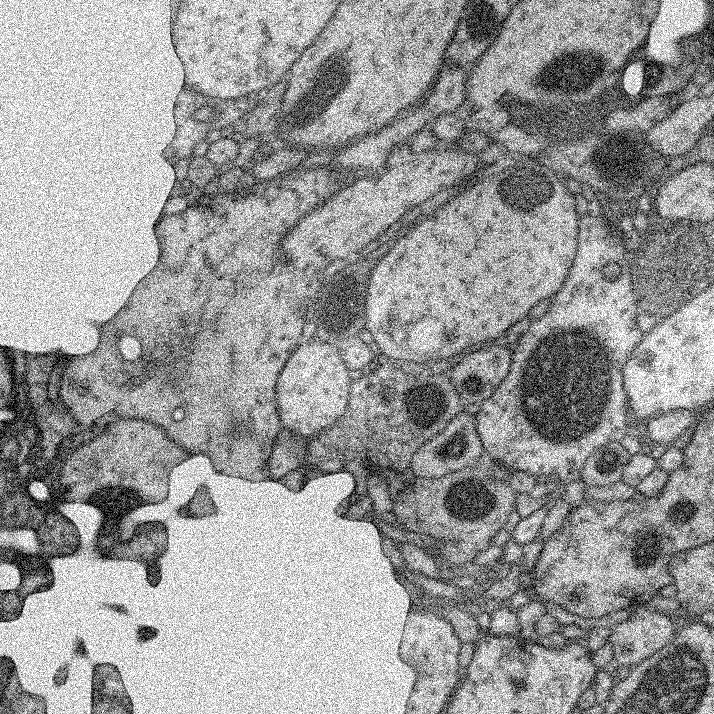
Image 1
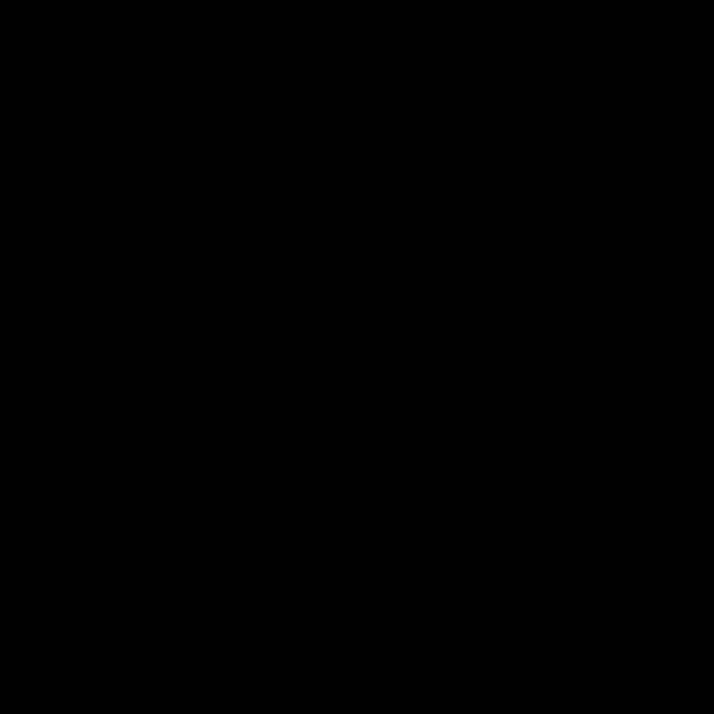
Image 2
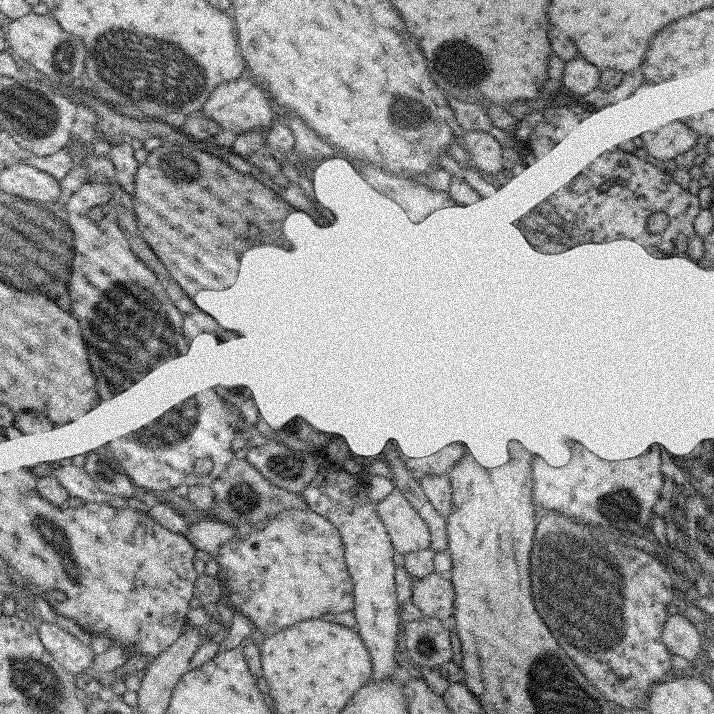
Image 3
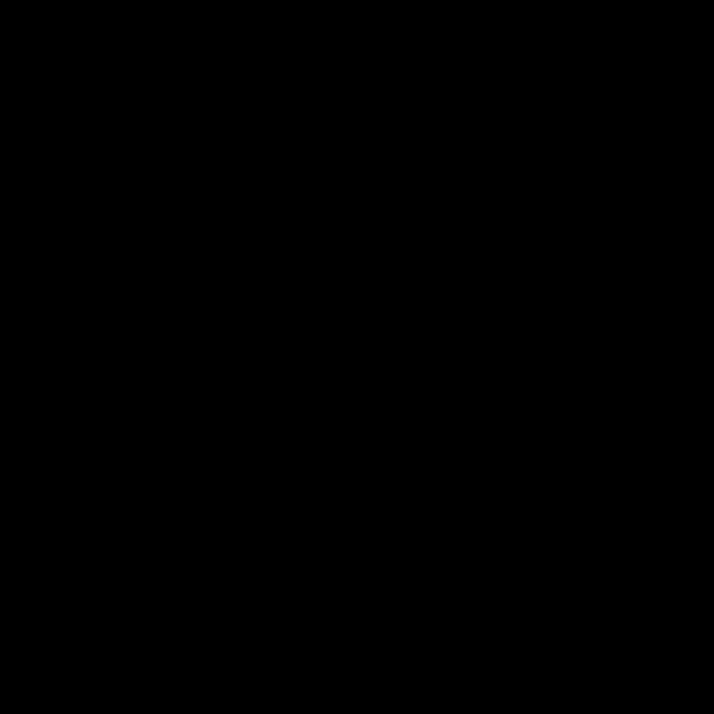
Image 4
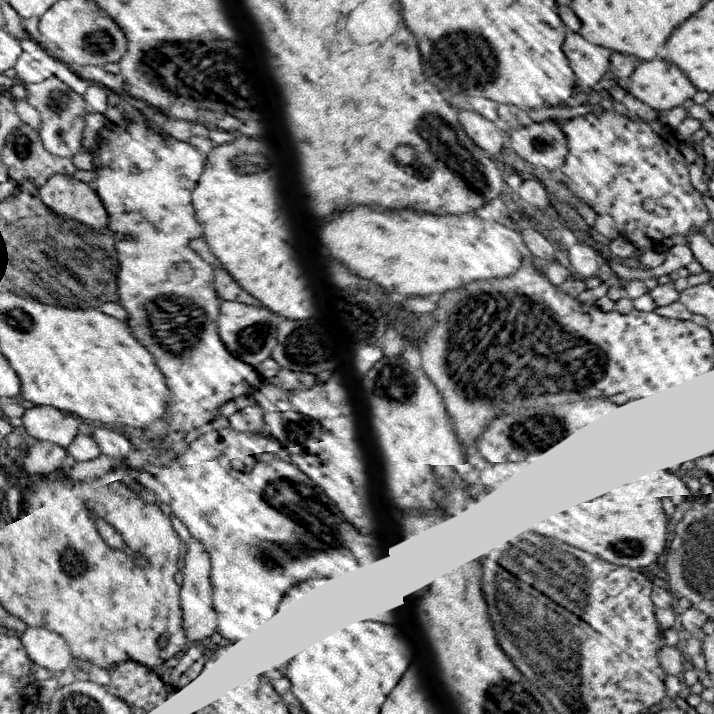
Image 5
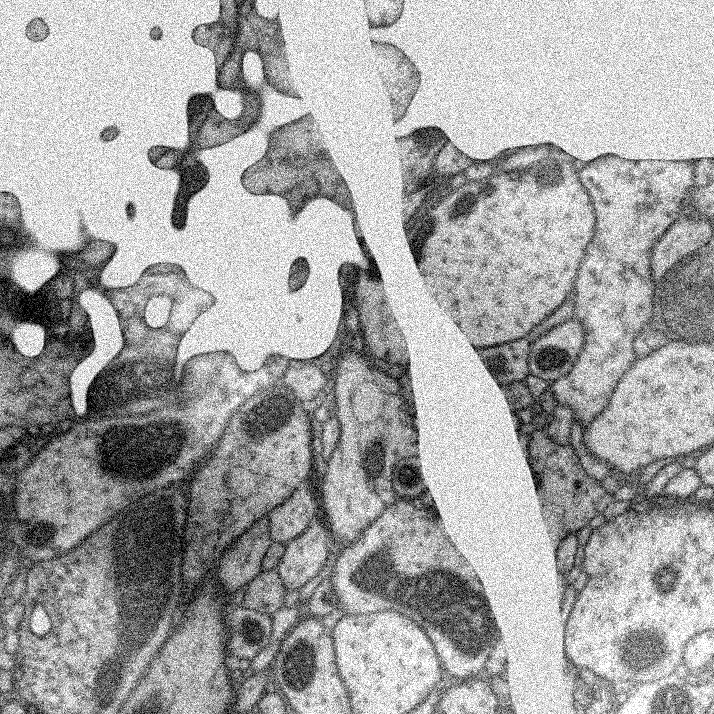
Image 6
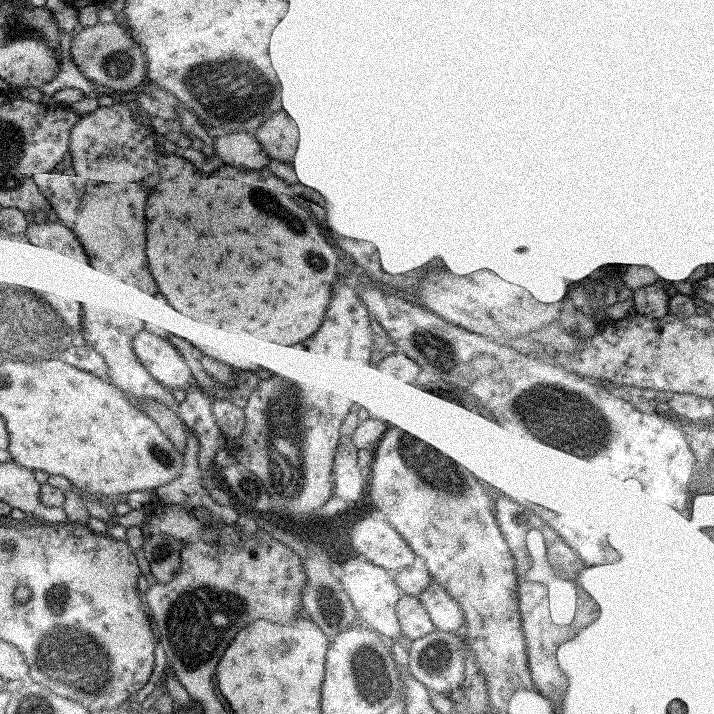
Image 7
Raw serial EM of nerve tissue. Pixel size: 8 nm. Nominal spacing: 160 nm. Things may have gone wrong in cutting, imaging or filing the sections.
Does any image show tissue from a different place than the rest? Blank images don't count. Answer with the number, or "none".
none

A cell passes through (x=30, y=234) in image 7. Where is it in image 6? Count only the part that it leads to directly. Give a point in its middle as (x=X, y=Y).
(x=688, y=236)

